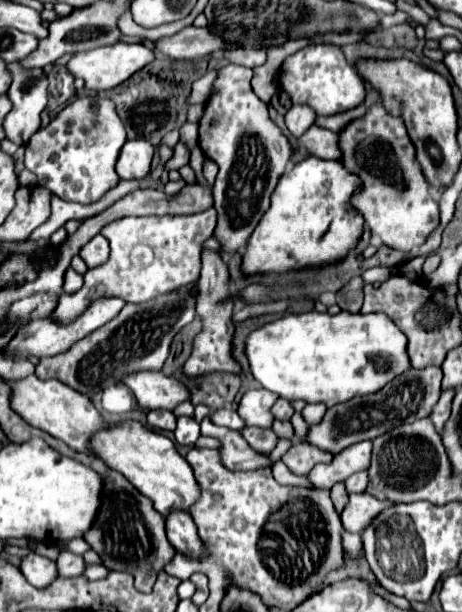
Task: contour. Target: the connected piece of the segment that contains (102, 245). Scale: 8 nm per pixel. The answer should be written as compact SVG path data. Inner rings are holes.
M98 234L80 250L80 256L88 268L94 268L100 266L104 260L108 260L108 252L110 252L108 240L102 234Z

